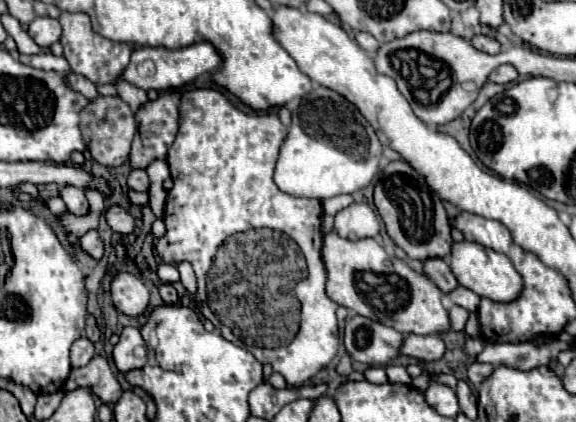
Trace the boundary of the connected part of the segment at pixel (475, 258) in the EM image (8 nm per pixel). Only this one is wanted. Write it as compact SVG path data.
M455 242L449 258L449 268L459 280L463 288L469 288L471 292L479 294L481 298L489 298L493 302L513 302L523 292L523 278L511 264L511 260L495 250L489 250L475 242Z

